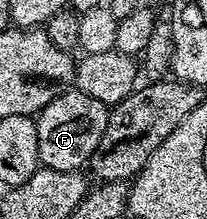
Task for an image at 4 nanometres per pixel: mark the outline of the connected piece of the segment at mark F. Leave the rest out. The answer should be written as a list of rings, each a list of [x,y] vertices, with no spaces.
[[[67,89],[56,93],[52,102],[34,119],[37,152],[40,163],[48,170],[82,171],[94,156],[97,144],[101,144],[109,108],[101,100],[93,100],[93,96],[85,96],[85,92]]]

